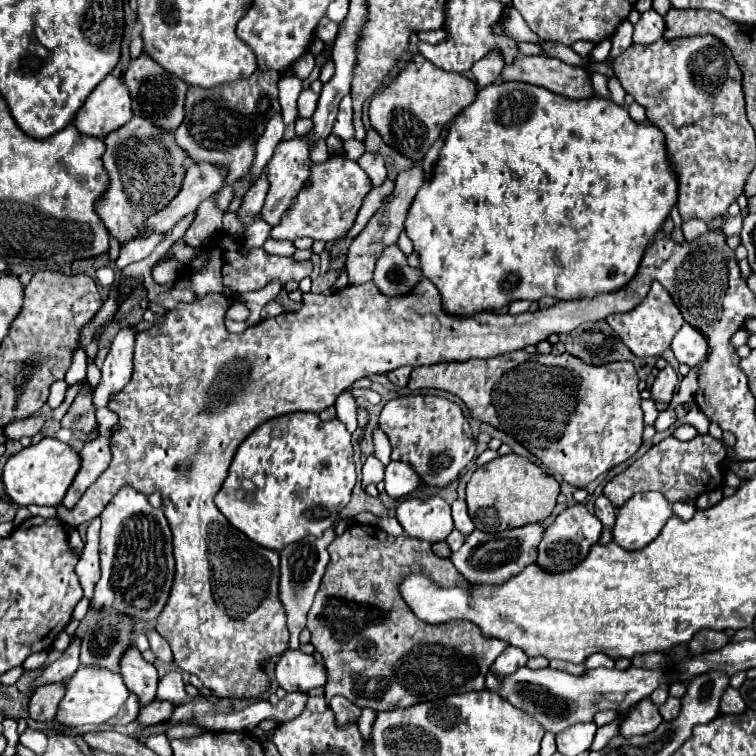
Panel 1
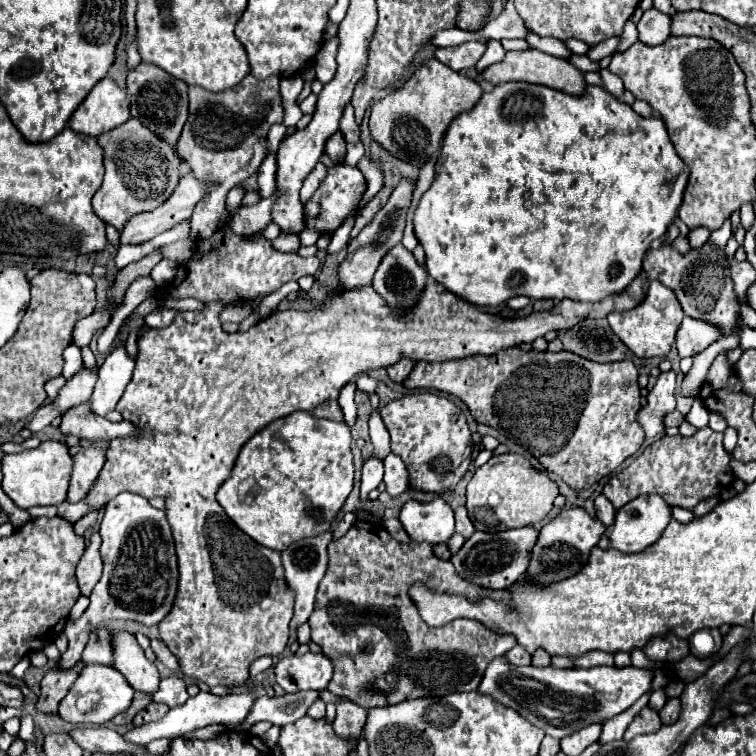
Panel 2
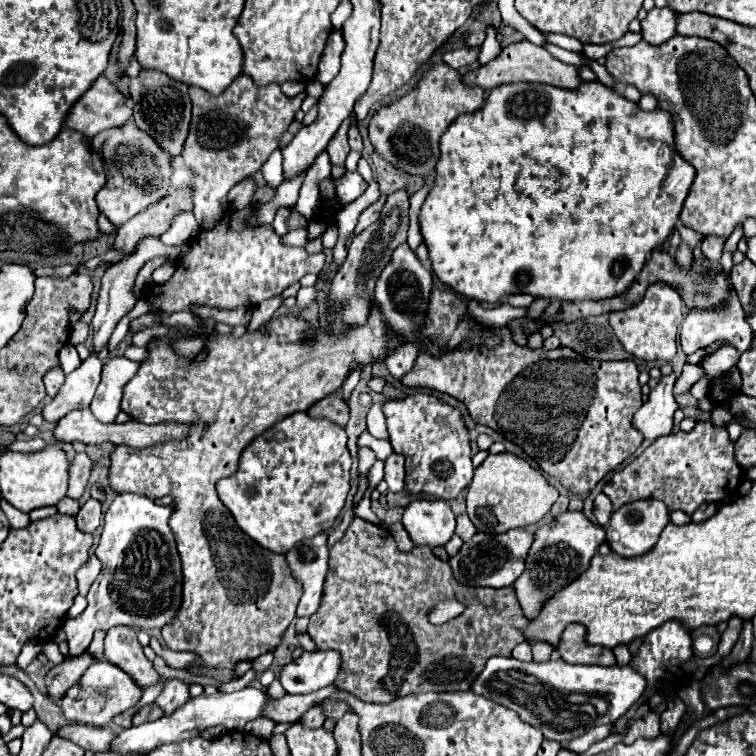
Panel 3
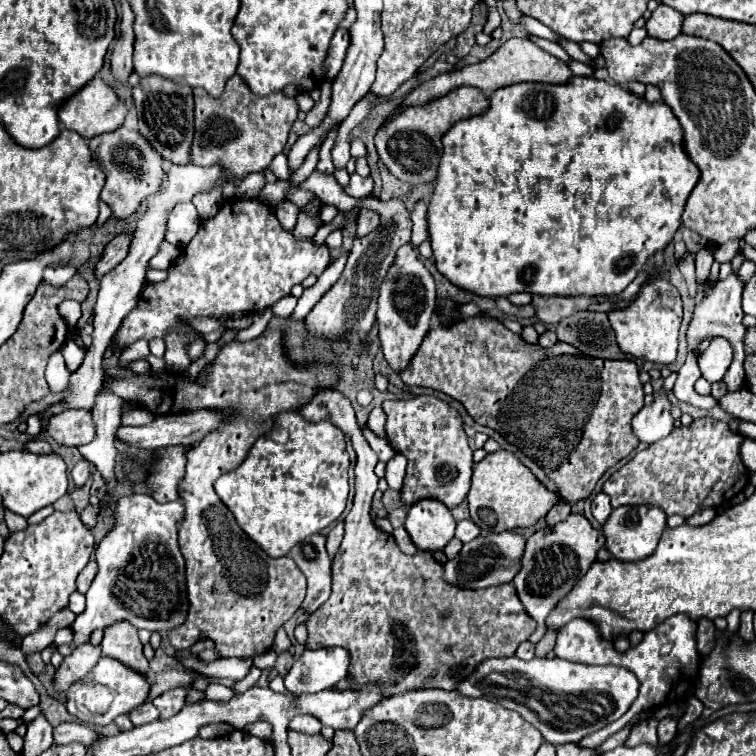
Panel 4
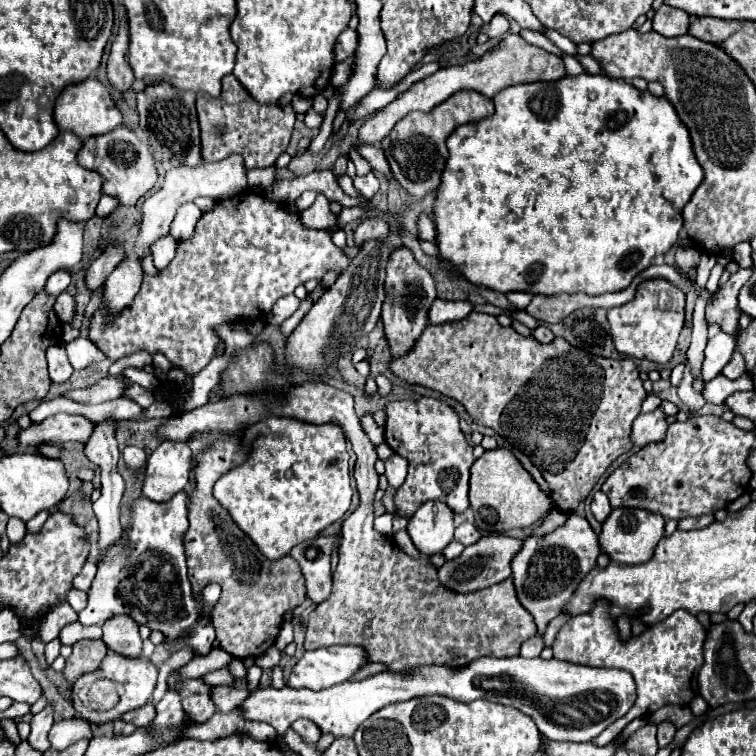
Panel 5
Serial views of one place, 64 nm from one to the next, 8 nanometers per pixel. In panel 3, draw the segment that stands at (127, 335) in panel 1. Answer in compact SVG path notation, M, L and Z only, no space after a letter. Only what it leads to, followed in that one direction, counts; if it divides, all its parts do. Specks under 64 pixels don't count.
M124 356L110 358L102 366L102 380L94 394L94 400L90 402L92 414L104 422L112 424L120 412L120 400L122 400L122 388L124 384L136 374L136 368L140 364L132 362Z

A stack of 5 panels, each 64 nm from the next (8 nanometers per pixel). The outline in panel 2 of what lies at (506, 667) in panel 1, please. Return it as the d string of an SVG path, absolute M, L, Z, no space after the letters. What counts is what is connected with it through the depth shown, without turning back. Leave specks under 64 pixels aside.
M520 646L510 648L510 650L504 654L504 658L506 658L512 666L524 666L524 664L530 664L530 654L528 654L524 648L520 648Z

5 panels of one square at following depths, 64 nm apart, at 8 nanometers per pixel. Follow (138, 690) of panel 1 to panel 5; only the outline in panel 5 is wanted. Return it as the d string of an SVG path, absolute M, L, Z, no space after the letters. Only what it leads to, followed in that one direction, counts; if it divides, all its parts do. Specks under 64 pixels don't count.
M114 616L112 620L104 622L102 630L102 642L108 650L126 658L142 656L142 638L138 632L138 624L132 622L130 616Z

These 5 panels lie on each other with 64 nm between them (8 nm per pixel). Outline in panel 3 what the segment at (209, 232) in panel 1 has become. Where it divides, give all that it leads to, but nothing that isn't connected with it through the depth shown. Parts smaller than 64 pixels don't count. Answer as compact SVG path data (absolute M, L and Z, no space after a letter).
M246 74L238 76L220 96L190 86L192 122L182 148L182 160L196 174L194 216L200 228L210 230L224 218L224 212L228 210L228 190L258 172L268 156L278 150L280 136L292 124L294 112L306 96L304 91L296 98L288 98L282 94L280 84L256 86Z

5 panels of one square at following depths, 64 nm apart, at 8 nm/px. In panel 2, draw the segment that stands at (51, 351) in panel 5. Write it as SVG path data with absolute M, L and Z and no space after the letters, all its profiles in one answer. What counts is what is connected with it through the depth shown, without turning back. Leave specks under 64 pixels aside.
M58 376L56 380L50 380L50 382L46 384L46 392L48 392L48 400L50 400L50 402L56 400L58 392L60 392L60 388L62 388L64 384L66 384L66 378L64 378L64 376Z

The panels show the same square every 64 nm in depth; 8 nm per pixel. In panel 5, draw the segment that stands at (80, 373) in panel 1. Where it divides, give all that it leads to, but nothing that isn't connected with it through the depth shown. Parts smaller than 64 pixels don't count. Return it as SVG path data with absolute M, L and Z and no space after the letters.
M78 338L74 342L68 342L66 344L66 354L68 354L68 360L72 364L74 370L84 370L88 368L92 362L102 362L106 356L104 352L96 352L94 350L96 346L90 342L90 340L84 340L84 338Z

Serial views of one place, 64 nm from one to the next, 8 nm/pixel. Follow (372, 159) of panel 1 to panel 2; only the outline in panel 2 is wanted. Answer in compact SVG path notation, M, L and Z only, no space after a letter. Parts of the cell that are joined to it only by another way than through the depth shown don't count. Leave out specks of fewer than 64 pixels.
M364 156L360 162L358 162L358 168L360 172L364 174L366 182L368 182L368 190L364 194L364 200L360 202L360 206L364 206L364 202L368 198L372 198L382 186L384 186L384 172L382 172L382 164L378 160L372 160L368 156Z

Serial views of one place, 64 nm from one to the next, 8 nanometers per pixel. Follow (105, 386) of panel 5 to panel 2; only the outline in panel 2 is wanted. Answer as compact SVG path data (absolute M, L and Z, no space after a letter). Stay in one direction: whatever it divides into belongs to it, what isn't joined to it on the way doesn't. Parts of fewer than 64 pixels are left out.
M712 242L702 244L700 250L690 248L690 252L686 254L680 254L666 244L656 250L648 250L640 274L620 294L614 294L598 304L560 300L550 310L532 312L528 316L498 318L456 298L432 278L426 280L424 296L418 298L416 306L402 314L392 312L372 286L344 290L306 312L274 312L272 316L262 318L258 324L254 324L248 332L236 334L228 334L222 330L220 312L226 308L224 302L208 302L200 312L180 310L170 326L148 328L142 336L138 336L134 378L119 400L116 411L124 420L141 429L140 436L112 440L106 452L108 460L100 472L100 478L90 486L86 498L75 504L65 500L58 506L58 516L76 524L90 510L100 510L124 490L140 494L140 484L162 484L162 480L170 484L164 502L166 516L174 534L180 580L172 610L158 624L160 638L178 658L182 674L228 688L252 686L254 680L250 676L250 664L260 656L282 654L288 644L292 592L288 592L288 586L284 584L280 552L256 544L250 536L238 530L214 498L220 484L230 478L240 448L272 420L288 416L296 410L312 412L322 402L336 400L340 390L348 382L354 382L360 374L388 368L400 358L410 358L414 362L444 362L476 354L492 356L498 350L534 342L550 330L566 330L588 318L606 318L612 310L630 310L644 300L652 280L662 282L676 294L686 316L714 324L722 332L722 338L732 334L732 328L736 326L736 320L740 316L740 300L734 294L730 260L726 258L724 248L718 248Z

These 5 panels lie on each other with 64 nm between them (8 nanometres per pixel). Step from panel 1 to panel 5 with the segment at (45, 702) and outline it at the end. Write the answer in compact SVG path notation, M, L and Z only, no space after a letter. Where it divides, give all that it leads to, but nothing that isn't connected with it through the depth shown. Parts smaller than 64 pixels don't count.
M80 640L72 648L74 648L74 652L66 660L66 668L64 668L64 678L70 684L76 682L82 674L94 672L108 652L108 648L104 648L102 640Z

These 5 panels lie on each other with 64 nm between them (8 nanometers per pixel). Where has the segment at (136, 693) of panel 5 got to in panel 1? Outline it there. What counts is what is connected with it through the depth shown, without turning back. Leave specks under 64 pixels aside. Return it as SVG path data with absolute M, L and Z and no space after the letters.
M80 666L76 674L64 684L64 698L58 704L56 720L70 728L80 728L86 724L104 724L112 716L116 716L118 708L128 698L128 688L124 686L124 680L120 674L108 672L104 668L94 666Z

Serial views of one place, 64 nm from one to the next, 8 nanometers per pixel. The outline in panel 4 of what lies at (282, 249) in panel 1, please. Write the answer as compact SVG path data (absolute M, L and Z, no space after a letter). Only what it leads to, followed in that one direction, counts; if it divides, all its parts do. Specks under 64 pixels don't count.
M298 214L298 222L296 222L296 228L294 228L294 236L300 240L304 238L310 238L316 234L316 230L320 228L320 218L318 216L308 216L308 214Z

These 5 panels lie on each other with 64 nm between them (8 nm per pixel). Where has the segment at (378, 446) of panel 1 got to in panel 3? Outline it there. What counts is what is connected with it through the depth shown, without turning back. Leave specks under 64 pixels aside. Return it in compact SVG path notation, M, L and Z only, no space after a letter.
M372 404L370 412L368 412L368 432L378 440L388 440L388 430L386 430L384 414L382 414L382 404Z

